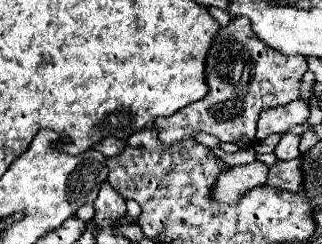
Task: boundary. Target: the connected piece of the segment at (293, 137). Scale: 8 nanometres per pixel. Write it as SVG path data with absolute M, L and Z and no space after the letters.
M283 134L281 142L275 146L275 156L279 160L293 160L293 158L297 158L299 140L301 140L301 136L297 136L297 134Z

